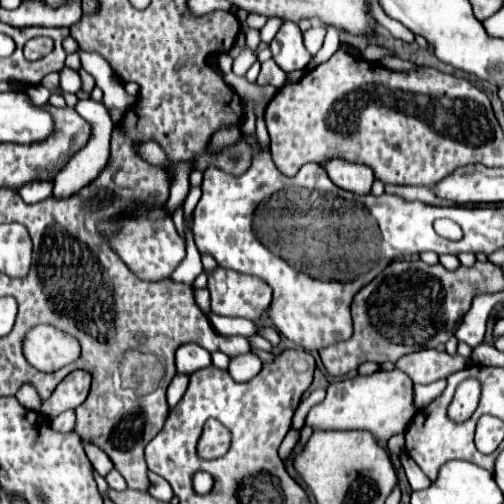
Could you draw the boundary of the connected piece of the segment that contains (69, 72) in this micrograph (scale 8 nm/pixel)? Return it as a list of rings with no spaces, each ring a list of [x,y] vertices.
[[[64,67],[62,73],[60,73],[60,87],[66,93],[78,93],[78,91],[82,91],[82,79],[74,69]]]

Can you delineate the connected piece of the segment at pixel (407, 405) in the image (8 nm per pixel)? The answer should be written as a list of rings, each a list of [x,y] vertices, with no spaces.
[[[394,369],[332,383],[326,399],[310,409],[306,423],[314,429],[366,429],[376,439],[390,439],[396,433],[404,433],[412,417],[412,379],[400,369]]]

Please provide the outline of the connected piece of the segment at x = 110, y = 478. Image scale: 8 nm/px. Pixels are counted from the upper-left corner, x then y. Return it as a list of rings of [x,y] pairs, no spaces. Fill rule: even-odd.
[[[110,471],[110,473],[106,475],[106,483],[108,483],[108,487],[112,487],[112,489],[116,489],[116,491],[126,491],[126,489],[128,489],[124,477],[122,477],[118,471]]]

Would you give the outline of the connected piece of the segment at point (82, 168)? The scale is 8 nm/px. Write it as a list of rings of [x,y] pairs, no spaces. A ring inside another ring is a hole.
[[[82,99],[76,103],[76,113],[82,115],[86,121],[92,123],[92,139],[88,141],[88,145],[78,151],[68,163],[66,167],[54,177],[54,199],[66,199],[68,195],[76,195],[76,191],[80,191],[80,187],[86,187],[90,185],[90,181],[94,181],[106,167],[106,161],[110,157],[110,135],[114,131],[114,123],[106,111],[106,107],[98,101],[92,101],[92,99]]]

